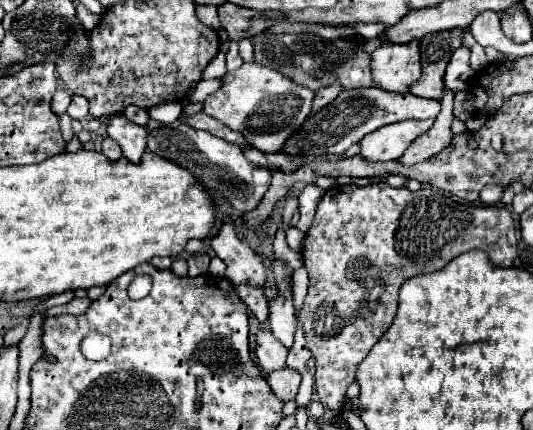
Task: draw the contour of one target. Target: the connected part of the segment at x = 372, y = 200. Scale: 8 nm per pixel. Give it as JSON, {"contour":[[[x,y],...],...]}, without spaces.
{"contour":[[[385,183],[373,185],[333,185],[319,201],[317,215],[305,233],[301,257],[309,273],[309,291],[305,295],[297,319],[303,325],[307,347],[317,361],[315,391],[319,401],[333,411],[343,407],[347,387],[355,381],[357,365],[367,357],[371,347],[391,327],[397,311],[397,295],[403,281],[413,275],[433,273],[443,269],[451,259],[471,249],[481,249],[497,267],[511,267],[517,257],[517,237],[513,217],[505,207],[463,205],[453,197],[435,189],[409,191],[407,187],[391,187]]]}

